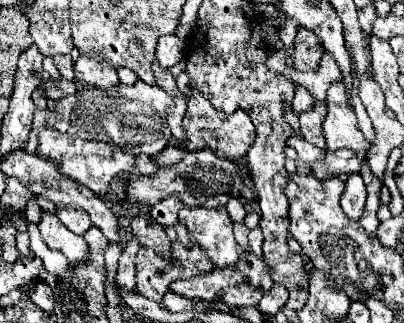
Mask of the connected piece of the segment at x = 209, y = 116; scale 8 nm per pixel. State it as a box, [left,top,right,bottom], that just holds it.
[165,83,255,159]

